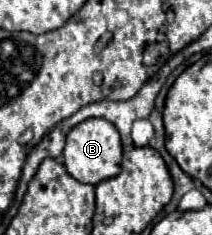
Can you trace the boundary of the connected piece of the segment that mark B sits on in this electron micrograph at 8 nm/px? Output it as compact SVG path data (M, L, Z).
M90 118L70 130L64 146L64 166L68 174L78 182L96 186L102 180L114 178L120 172L120 160L122 160L120 134L108 120Z

